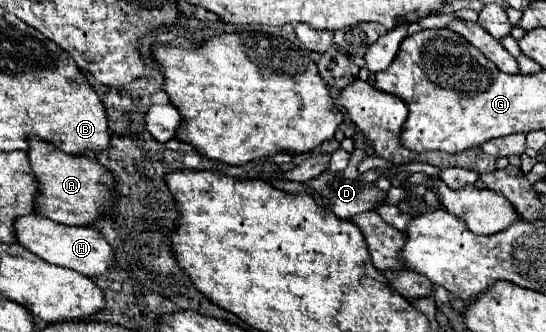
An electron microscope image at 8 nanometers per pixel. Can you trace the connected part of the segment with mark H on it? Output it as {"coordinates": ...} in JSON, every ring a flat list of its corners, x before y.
{"coordinates":[[34,213,16,219,16,237,20,245,36,253,40,259,52,265,74,269,86,277,100,277,114,269,114,249,110,249,110,243,104,241,102,233,98,233,94,227,66,227]]}

